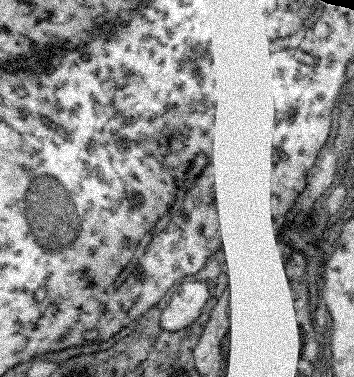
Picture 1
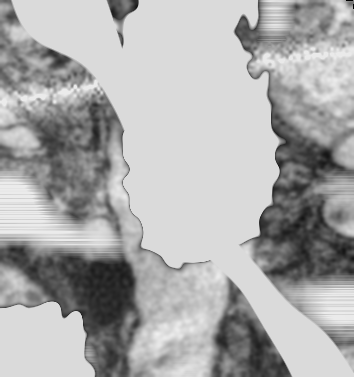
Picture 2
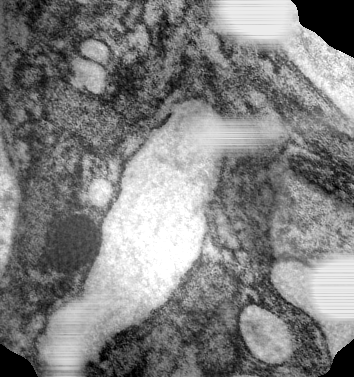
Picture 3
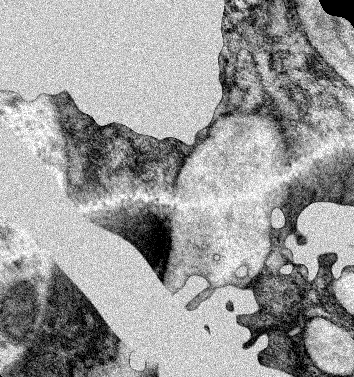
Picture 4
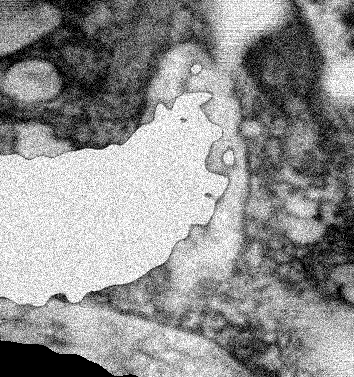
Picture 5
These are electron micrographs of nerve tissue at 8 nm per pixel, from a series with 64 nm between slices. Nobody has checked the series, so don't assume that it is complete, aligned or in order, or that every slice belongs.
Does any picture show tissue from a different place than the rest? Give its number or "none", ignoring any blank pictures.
1

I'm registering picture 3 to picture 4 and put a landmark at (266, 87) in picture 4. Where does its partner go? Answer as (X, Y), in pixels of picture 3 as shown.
(218, 69)

